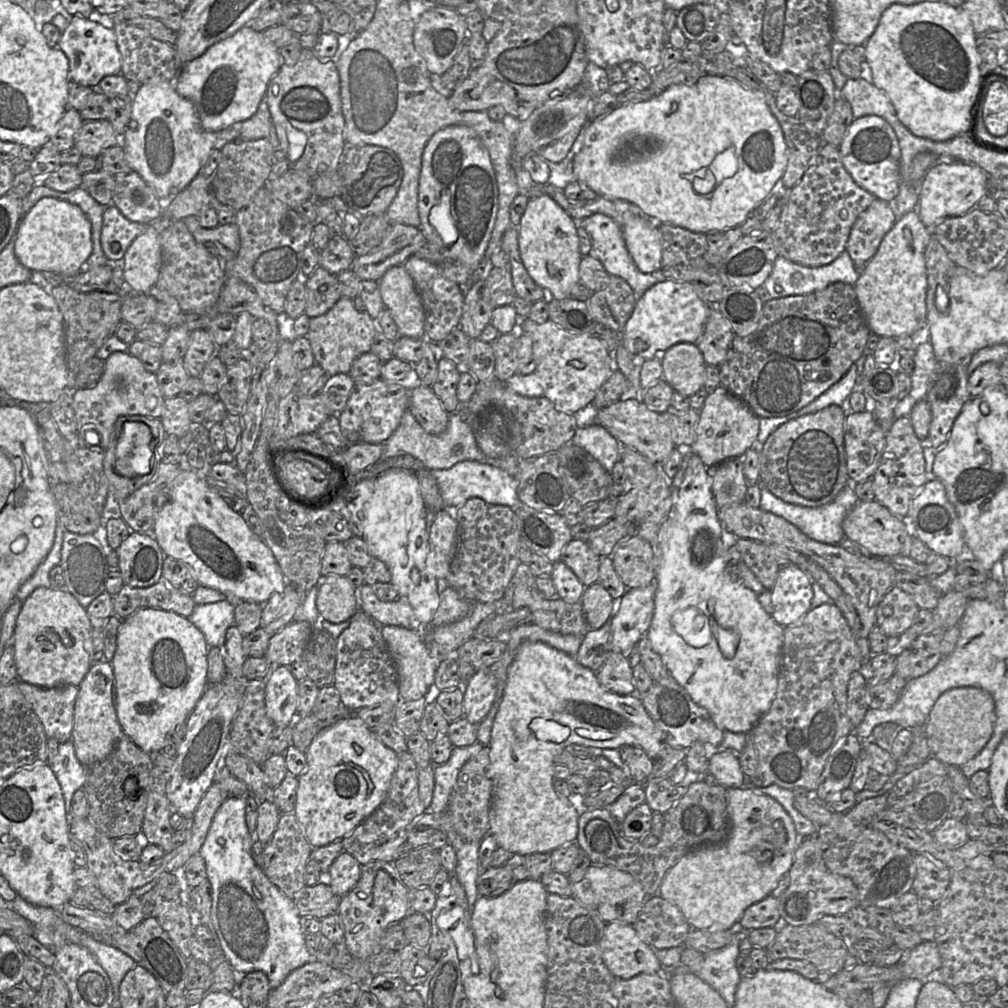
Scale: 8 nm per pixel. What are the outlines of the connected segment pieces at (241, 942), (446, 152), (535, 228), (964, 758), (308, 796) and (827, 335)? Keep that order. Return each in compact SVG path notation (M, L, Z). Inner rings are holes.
M229 796L216 811L206 839L200 849L205 861L207 879L212 887L211 921L226 958L235 971L248 973L262 971L267 975L270 989L280 986L294 969L311 962L311 955L301 927L301 916L294 900L287 897L269 881L251 855L254 834L251 834L245 819L245 798Z
M448 126L437 131L427 142L423 155L418 191L419 230L445 259L472 271L479 270L494 230L498 212L495 172L487 148L467 126ZM443 192L449 192L451 214L458 231L454 244L446 247L429 221L430 210Z
M541 195L529 198L517 230L520 257L531 278L546 291L549 298L572 297L574 286L580 283L579 265L582 258L576 221L550 196Z
M957 687L944 692L935 702L924 731L933 758L961 767L988 743L996 720L992 695L982 688Z
M355 714L321 730L306 752L307 767L298 776L294 815L312 848L342 841L385 800L398 755L382 744Z
M835 282L811 294L771 299L764 303L755 331L745 337L734 336L719 366L720 386L746 403L758 417L787 416L813 402L839 381L862 355L870 333L854 285Z

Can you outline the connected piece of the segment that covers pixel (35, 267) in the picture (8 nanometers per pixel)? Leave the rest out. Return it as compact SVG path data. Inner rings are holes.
M54 197L38 200L23 215L15 233L15 256L32 271L49 271L62 276L77 275L85 268L91 252L91 223L86 215L77 205Z

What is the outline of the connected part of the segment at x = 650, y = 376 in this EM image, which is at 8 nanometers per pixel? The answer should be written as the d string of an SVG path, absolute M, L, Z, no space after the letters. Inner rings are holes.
M660 278L637 297L624 327L621 344L637 360L644 360L640 372L641 390L663 377L662 354L665 350L680 342L697 342L704 331L709 309L710 306L699 297L692 282Z

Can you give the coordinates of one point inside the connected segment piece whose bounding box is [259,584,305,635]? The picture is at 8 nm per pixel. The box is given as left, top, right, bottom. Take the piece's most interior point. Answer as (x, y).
(278, 611)

